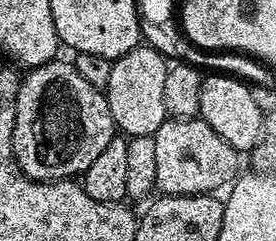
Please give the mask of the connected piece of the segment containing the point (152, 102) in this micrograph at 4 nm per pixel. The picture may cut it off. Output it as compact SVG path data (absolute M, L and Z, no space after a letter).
M140 43L125 55L112 60L105 96L109 103L109 111L113 115L113 123L120 134L126 135L128 138L154 137L155 132L161 127L161 123L168 120L165 107L165 71L168 64L168 58L148 43Z

